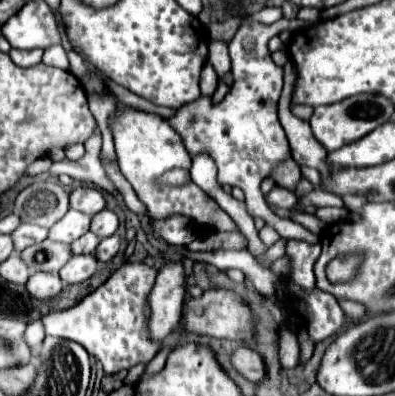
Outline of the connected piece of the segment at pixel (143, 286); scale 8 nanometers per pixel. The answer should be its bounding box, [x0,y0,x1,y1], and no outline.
[43,262,161,374]

